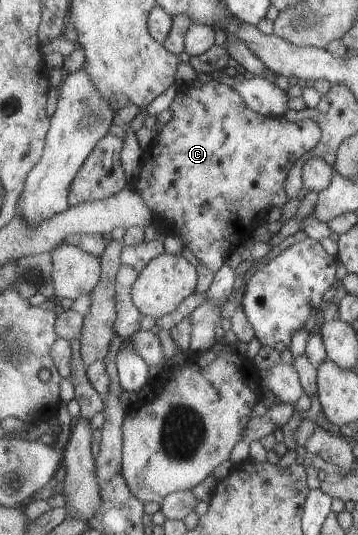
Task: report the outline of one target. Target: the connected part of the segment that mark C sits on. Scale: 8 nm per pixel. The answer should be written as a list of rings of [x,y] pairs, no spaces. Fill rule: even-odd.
[[[200,77],[190,87],[187,87],[187,91],[183,93],[177,93],[173,104],[171,105],[173,110],[173,116],[170,121],[163,127],[162,131],[156,137],[156,142],[149,148],[148,151],[141,156],[141,163],[143,168],[137,176],[135,181],[135,189],[143,196],[145,203],[152,209],[153,214],[163,216],[163,219],[171,221],[174,229],[180,230],[180,235],[185,241],[188,249],[199,259],[199,261],[205,264],[209,269],[216,271],[216,273],[222,269],[226,264],[227,257],[231,251],[236,250],[239,246],[243,245],[243,242],[253,237],[255,229],[262,223],[266,222],[266,219],[271,210],[274,208],[281,208],[283,205],[287,205],[287,201],[291,198],[286,190],[286,181],[290,177],[290,171],[296,164],[299,158],[302,158],[308,151],[311,151],[322,138],[322,127],[311,118],[306,120],[299,120],[298,122],[287,121],[283,116],[272,118],[264,116],[259,112],[256,112],[247,102],[243,99],[243,96],[228,83],[219,81],[217,78],[205,78]],[[259,145],[275,145],[275,157],[265,161],[257,155],[257,147]]]

